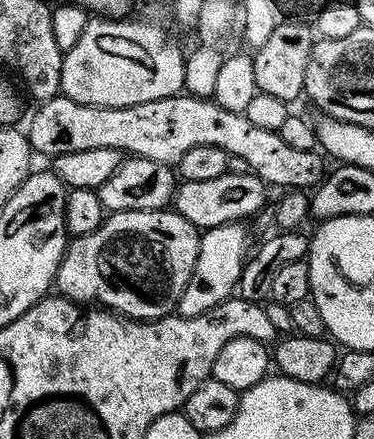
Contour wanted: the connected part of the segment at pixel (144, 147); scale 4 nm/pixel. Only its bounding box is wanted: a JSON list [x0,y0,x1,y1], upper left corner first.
[25,93,325,189]

